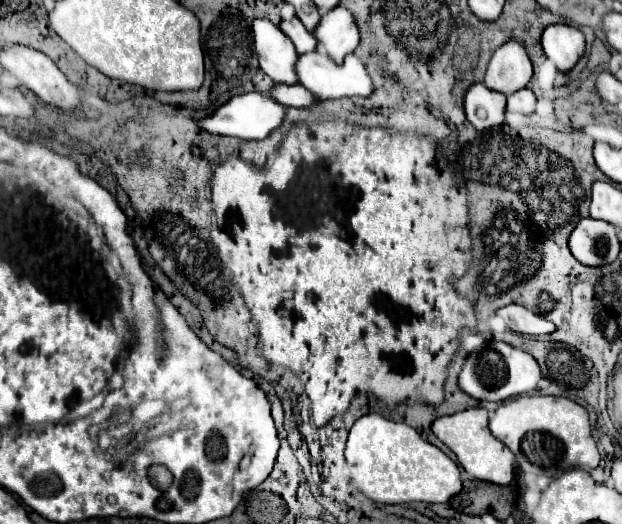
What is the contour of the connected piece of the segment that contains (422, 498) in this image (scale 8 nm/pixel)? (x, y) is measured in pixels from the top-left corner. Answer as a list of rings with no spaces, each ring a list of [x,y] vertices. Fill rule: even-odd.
[[[366,414],[354,422],[346,442],[346,464],[354,486],[378,504],[446,504],[462,490],[460,470],[454,460],[422,440],[408,424],[392,422],[378,414]]]

